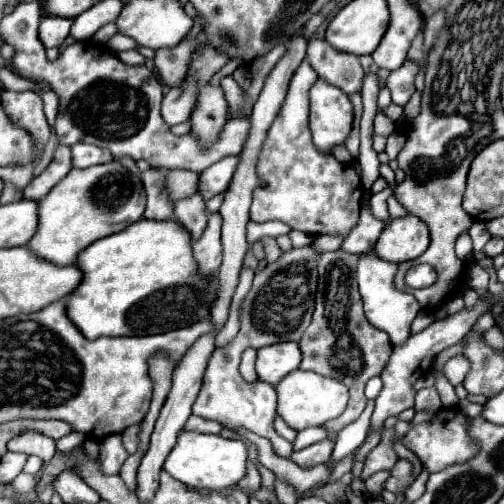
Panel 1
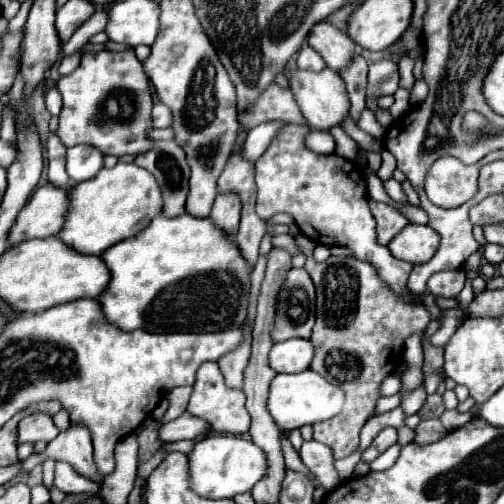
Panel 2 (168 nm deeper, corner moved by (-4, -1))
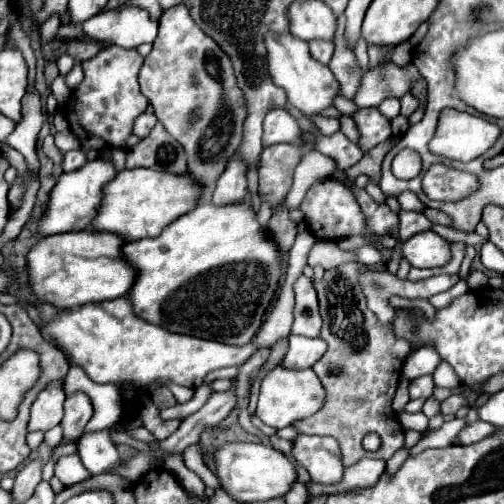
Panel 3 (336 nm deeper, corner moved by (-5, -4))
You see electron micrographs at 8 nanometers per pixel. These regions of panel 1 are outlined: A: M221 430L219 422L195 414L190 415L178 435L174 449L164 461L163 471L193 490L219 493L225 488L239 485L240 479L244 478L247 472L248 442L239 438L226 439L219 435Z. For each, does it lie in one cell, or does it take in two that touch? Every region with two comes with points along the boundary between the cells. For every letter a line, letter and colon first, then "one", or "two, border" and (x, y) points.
A: two, border (183, 430), (216, 433), (218, 435)

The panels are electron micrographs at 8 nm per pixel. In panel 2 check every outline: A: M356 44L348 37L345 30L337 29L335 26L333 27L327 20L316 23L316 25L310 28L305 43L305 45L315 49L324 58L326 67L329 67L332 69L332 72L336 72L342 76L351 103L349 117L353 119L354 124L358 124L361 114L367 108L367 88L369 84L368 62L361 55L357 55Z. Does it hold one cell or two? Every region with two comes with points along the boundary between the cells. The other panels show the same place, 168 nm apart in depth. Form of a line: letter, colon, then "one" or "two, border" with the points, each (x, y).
A: two, border (356, 53), (351, 62), (339, 73)

